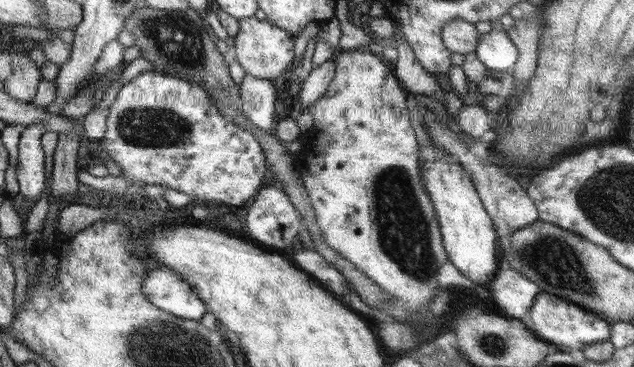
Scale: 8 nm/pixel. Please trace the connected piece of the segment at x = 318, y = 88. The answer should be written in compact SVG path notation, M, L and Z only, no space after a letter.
M330 59L318 67L312 67L310 74L301 82L298 103L302 105L302 113L308 113L316 99L322 99L335 74L335 62Z

